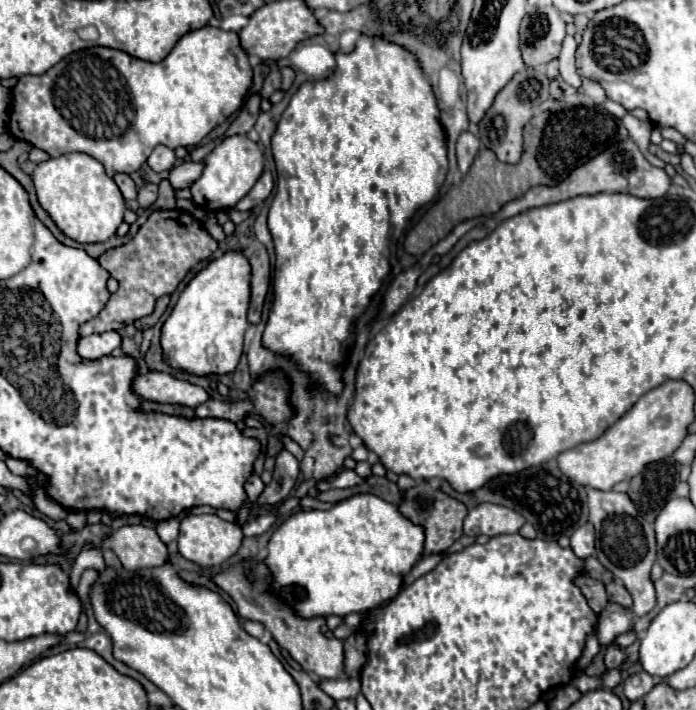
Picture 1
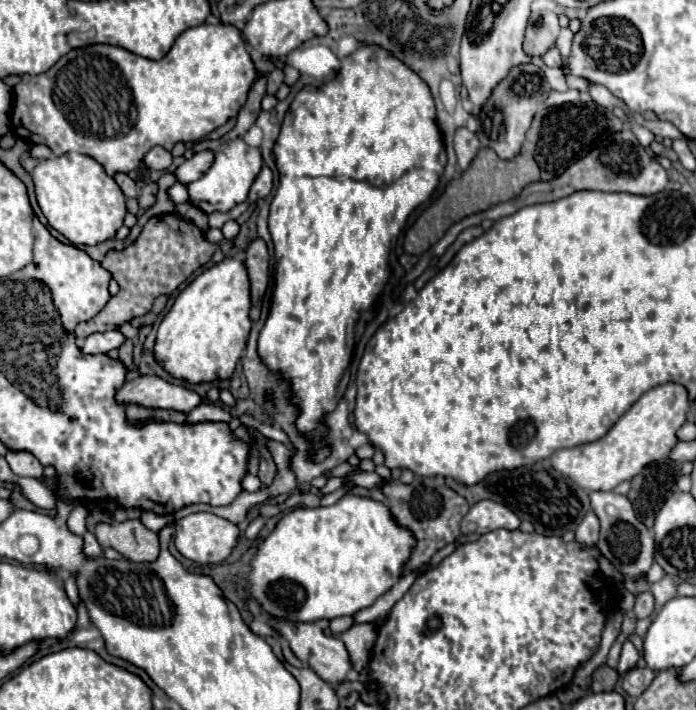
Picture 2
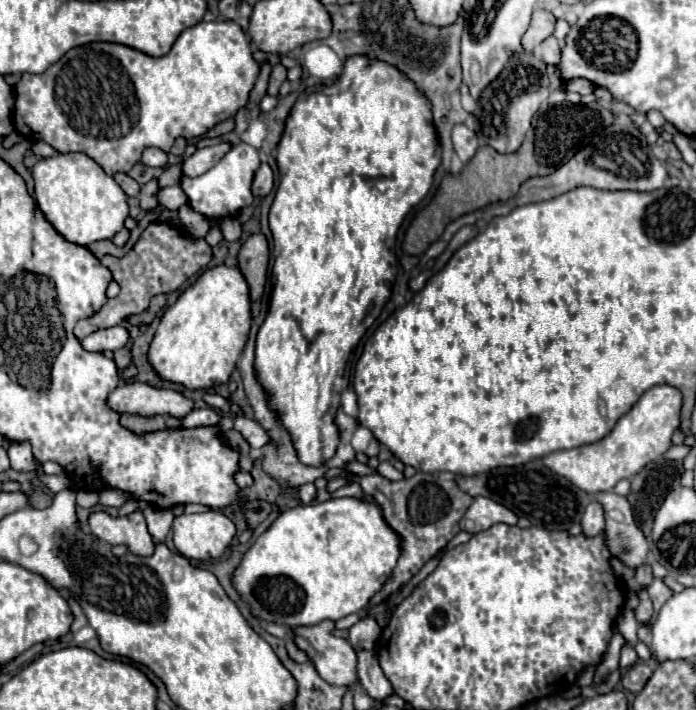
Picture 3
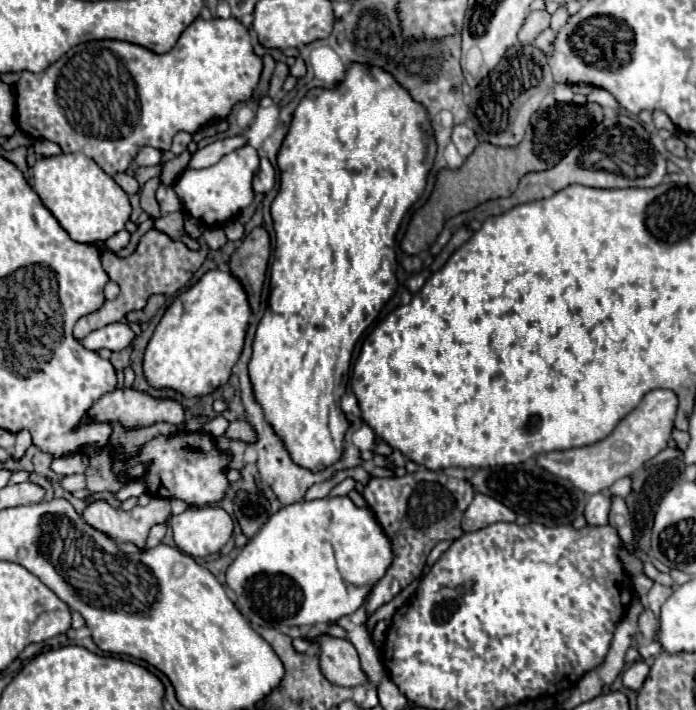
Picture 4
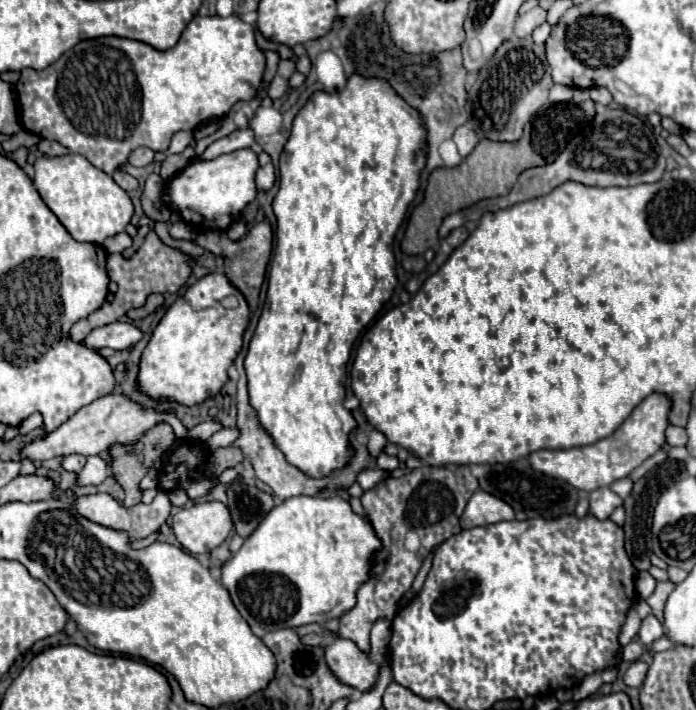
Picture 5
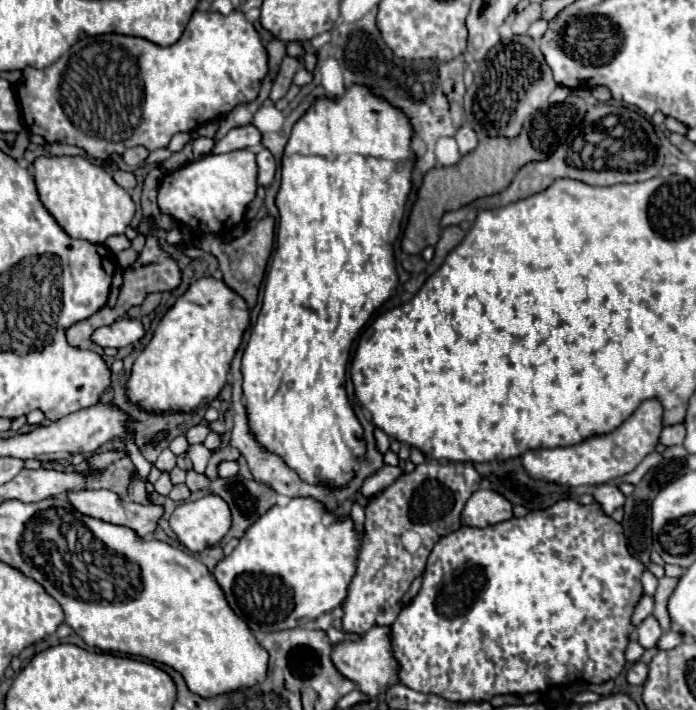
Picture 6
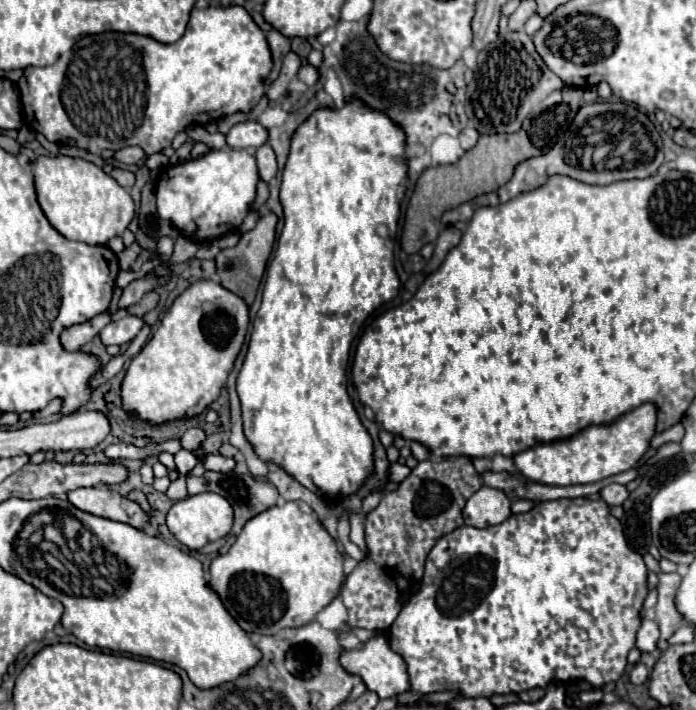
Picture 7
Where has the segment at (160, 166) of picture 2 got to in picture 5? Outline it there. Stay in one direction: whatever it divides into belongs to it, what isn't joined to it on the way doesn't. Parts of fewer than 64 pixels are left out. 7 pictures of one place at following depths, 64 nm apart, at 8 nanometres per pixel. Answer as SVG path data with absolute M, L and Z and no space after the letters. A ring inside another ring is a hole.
M136 148L130 156L128 156L128 164L132 164L132 166L146 166L146 164L150 164L154 160L154 152L150 150L150 148Z

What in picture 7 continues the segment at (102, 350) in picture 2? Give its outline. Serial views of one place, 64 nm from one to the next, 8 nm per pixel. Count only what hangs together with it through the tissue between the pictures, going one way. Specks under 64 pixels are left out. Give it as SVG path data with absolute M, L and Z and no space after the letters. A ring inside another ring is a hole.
M124 316L120 320L112 320L102 332L100 332L100 338L102 342L108 346L108 344L116 344L116 346L122 346L122 344L128 344L134 340L134 336L140 332L140 328L144 326L144 320L138 318L138 316Z

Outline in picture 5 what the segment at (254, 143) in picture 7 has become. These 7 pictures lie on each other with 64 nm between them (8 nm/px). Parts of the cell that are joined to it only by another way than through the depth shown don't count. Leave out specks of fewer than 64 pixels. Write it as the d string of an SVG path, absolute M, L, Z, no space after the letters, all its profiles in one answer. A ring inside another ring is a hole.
M252 128L234 130L232 134L228 134L228 136L216 140L214 144L210 144L200 158L202 160L212 160L212 158L216 158L220 154L226 154L226 152L234 152L234 150L240 150L240 148L250 148L254 142L256 142L256 138L254 138Z

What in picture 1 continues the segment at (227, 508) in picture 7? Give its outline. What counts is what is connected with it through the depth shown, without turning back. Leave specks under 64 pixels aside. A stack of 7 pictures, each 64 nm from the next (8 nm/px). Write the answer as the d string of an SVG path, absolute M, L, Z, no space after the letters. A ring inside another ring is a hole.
M192 514L180 522L178 550L186 560L196 562L200 566L224 564L230 556L234 556L238 552L240 542L242 542L242 528L234 522L226 522L226 520L218 518L216 514Z

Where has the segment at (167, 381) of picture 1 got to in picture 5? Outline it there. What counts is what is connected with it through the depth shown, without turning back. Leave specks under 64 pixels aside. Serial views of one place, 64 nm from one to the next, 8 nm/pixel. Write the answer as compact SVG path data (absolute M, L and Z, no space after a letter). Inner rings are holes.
M108 394L104 398L98 398L96 402L92 402L90 406L80 408L72 418L68 418L64 424L60 424L60 428L46 432L38 438L34 438L32 442L24 444L20 448L20 456L22 458L30 458L30 460L50 460L50 458L64 458L68 454L82 454L82 456L92 456L92 454L100 454L102 450L106 450L110 444L126 444L126 446L134 446L140 436L150 430L152 426L160 424L160 422L168 422L178 438L186 438L188 430L182 426L182 422L172 414L158 414L154 410L144 410L138 404L130 402L126 396L122 394Z

